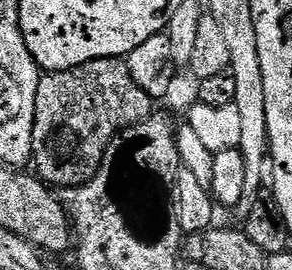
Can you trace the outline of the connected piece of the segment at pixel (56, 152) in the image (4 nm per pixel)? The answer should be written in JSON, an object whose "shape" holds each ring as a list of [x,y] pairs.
{"shape":[[[101,58],[100,60],[92,60],[88,64],[80,64],[71,70],[56,70],[43,73],[38,80],[36,116],[34,117],[34,156],[32,162],[33,165],[38,165],[38,170],[36,169],[37,177],[54,188],[73,188],[75,186],[84,186],[86,183],[91,182],[97,176],[98,169],[106,158],[106,149],[109,148],[110,143],[123,130],[127,130],[129,126],[137,126],[139,122],[144,121],[145,118],[149,118],[155,106],[155,99],[150,98],[148,92],[144,92],[144,88],[140,88],[140,84],[136,84],[136,80],[132,78],[132,72],[128,68],[125,58]]]}

